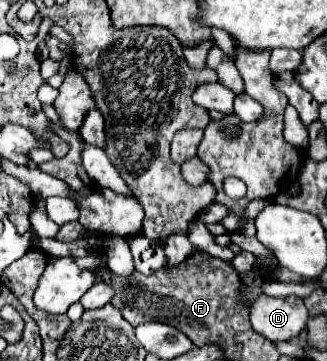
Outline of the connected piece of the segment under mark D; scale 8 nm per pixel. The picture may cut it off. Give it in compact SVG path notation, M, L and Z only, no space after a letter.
M261 294L251 306L253 330L271 342L295 338L301 330L305 330L307 320L309 314L299 296L269 298Z

